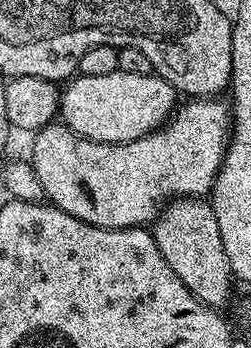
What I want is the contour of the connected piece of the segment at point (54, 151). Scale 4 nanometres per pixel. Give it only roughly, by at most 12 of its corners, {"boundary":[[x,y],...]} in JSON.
{"boundary":[[174,109],[133,142],[36,131],[45,198],[92,226],[152,223],[205,196],[231,110]]}

